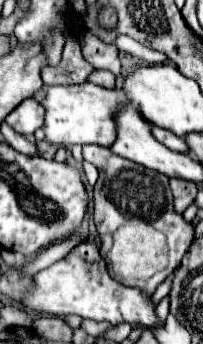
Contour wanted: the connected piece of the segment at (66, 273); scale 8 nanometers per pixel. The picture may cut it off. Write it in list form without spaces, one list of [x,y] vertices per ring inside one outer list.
[[[84,241],[76,245],[64,259],[56,261],[50,269],[36,273],[34,283],[20,299],[20,305],[36,313],[50,313],[56,317],[80,315],[82,319],[108,321],[112,325],[118,325],[122,321],[142,323],[146,327],[156,325],[156,313],[150,297],[110,277],[106,269],[106,261],[102,259],[96,241]]]

